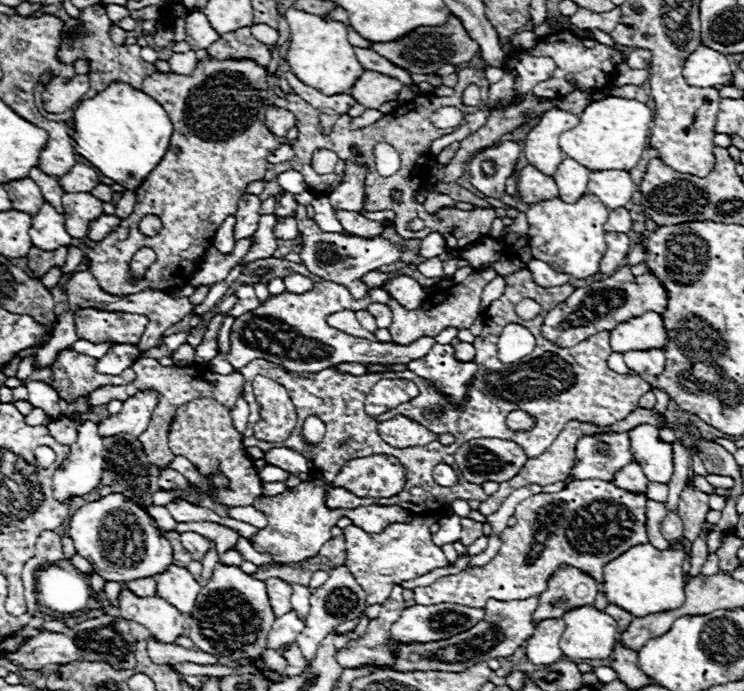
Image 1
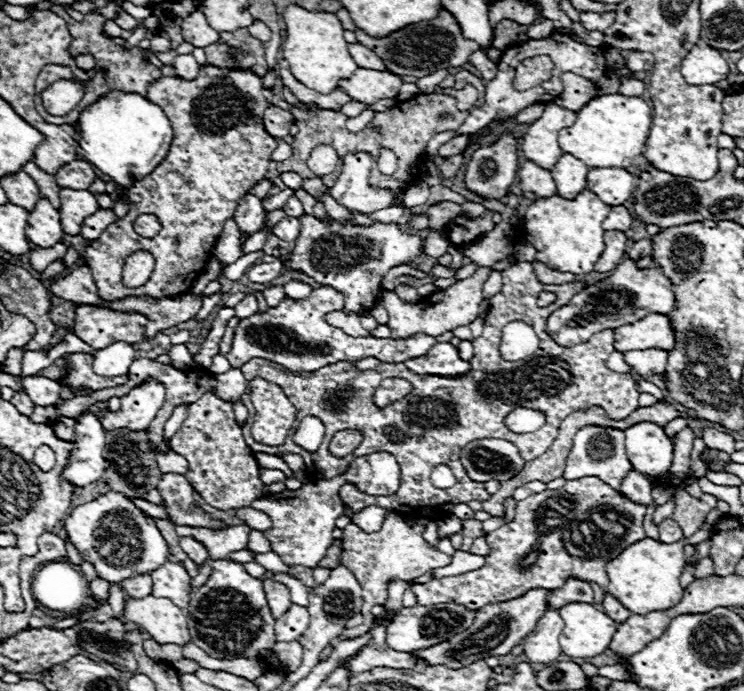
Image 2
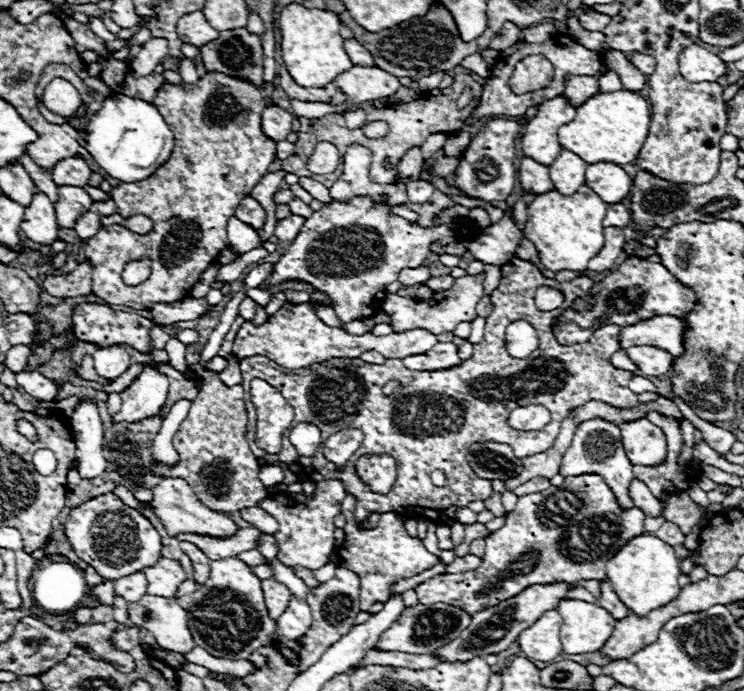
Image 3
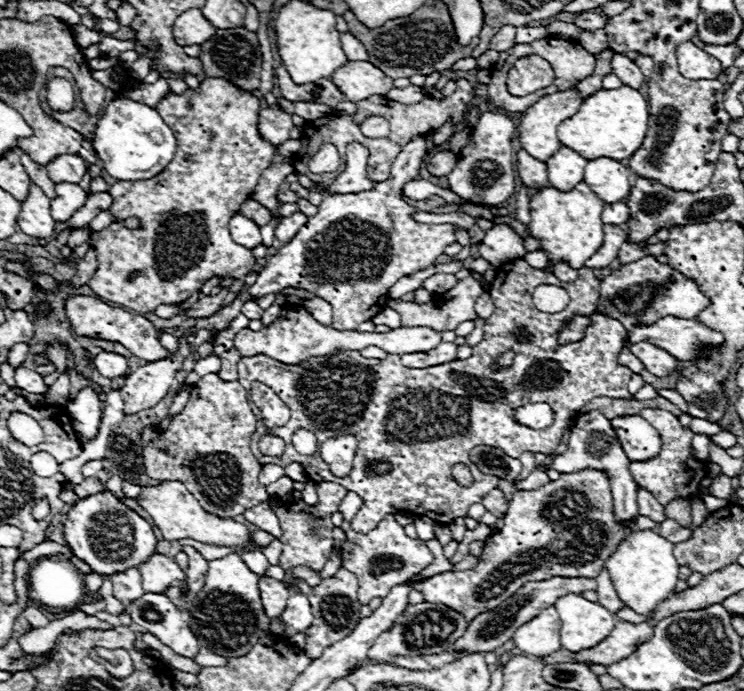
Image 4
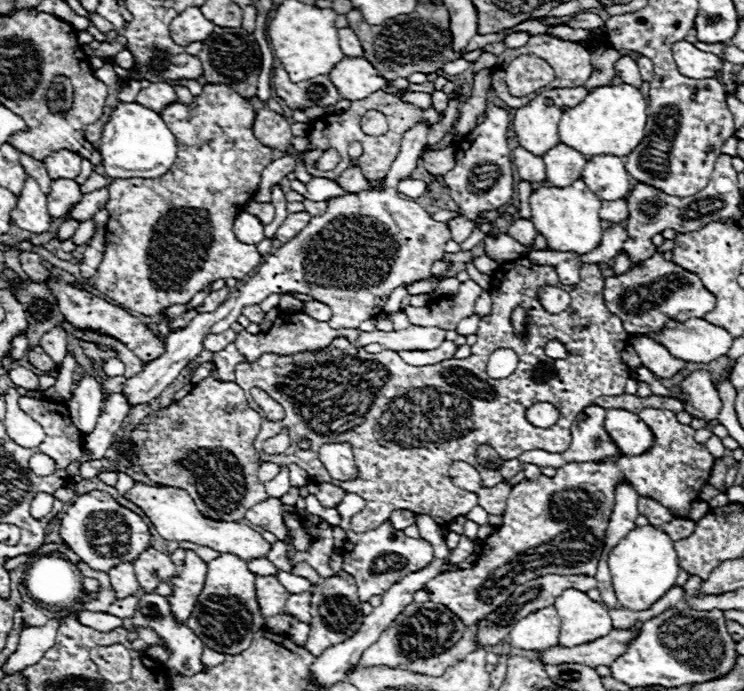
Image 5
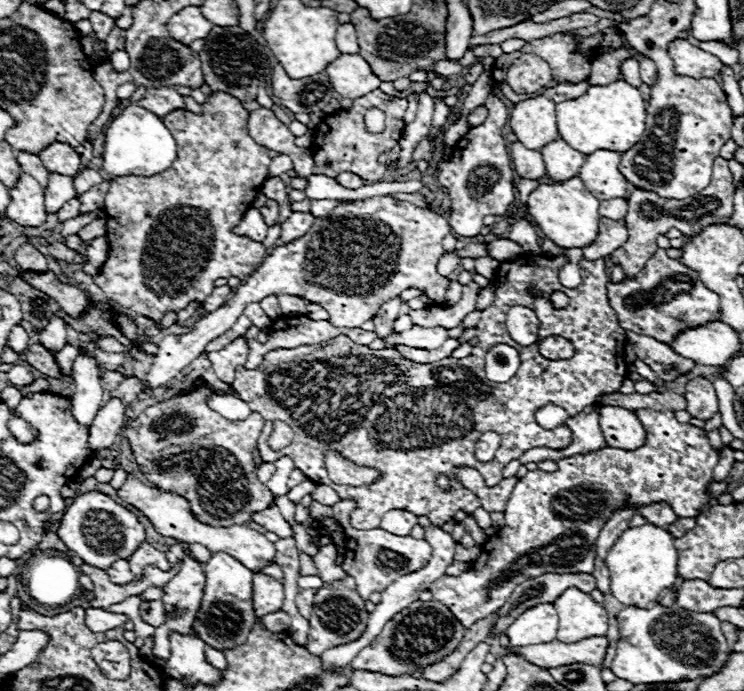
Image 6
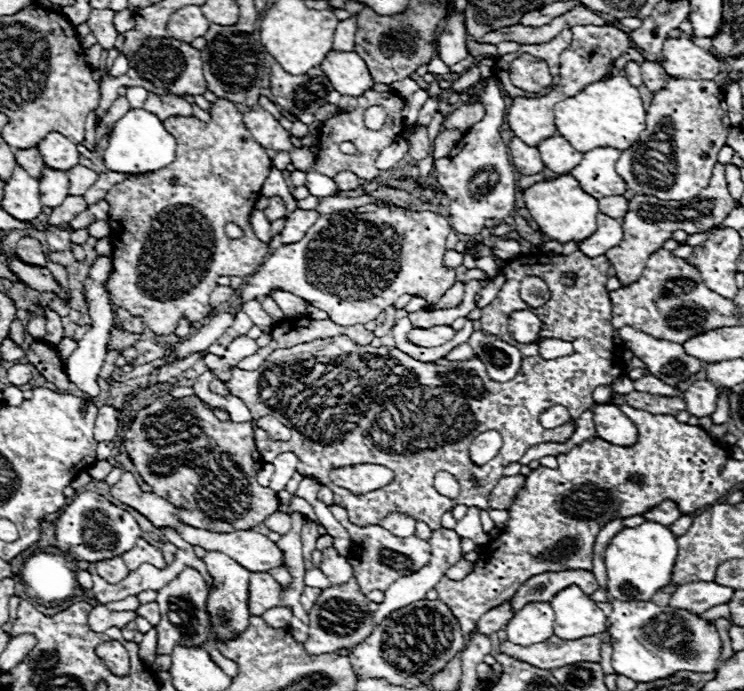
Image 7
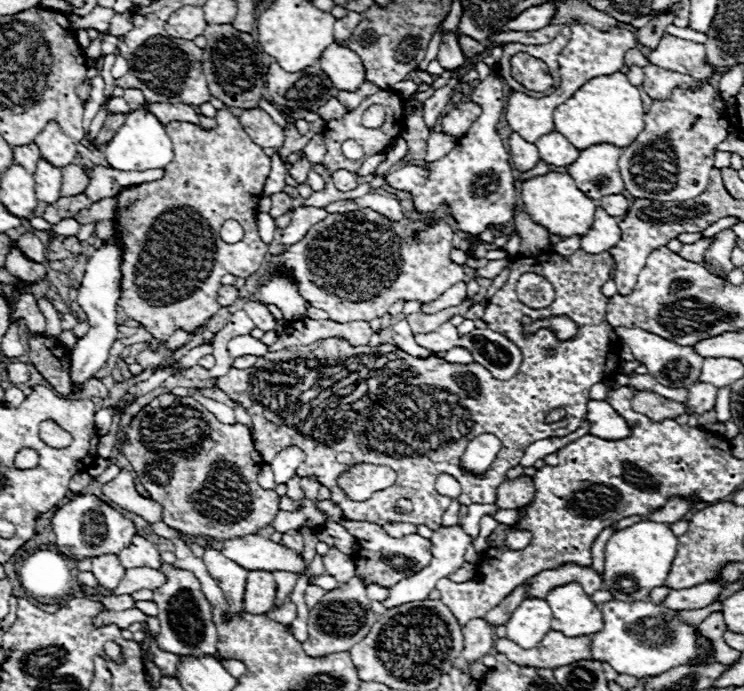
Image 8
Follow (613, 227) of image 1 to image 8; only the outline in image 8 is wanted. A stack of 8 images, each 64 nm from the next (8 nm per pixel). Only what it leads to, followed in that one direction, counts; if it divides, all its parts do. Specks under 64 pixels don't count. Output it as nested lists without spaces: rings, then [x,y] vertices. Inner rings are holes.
[[[612,194],[606,198],[600,198],[598,204],[610,214],[610,216],[624,216],[624,212],[628,212],[630,208],[630,200],[622,194]]]

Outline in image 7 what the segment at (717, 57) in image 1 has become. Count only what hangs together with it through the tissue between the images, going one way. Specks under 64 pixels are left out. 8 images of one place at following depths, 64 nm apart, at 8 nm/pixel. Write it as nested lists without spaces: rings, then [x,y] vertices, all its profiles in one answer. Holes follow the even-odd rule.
[[[666,38],[662,46],[664,62],[656,60],[670,76],[692,78],[692,80],[714,80],[722,70],[722,62],[718,62],[708,50],[698,48],[688,38]]]

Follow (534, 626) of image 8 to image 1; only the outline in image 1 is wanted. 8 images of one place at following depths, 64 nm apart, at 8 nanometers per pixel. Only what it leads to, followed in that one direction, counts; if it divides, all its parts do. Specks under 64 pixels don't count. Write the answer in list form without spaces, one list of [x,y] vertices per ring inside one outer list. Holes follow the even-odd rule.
[[[546,618],[542,620],[534,634],[526,640],[526,656],[534,664],[554,664],[562,658],[562,650],[558,646],[560,636],[564,632],[564,620],[562,618]]]

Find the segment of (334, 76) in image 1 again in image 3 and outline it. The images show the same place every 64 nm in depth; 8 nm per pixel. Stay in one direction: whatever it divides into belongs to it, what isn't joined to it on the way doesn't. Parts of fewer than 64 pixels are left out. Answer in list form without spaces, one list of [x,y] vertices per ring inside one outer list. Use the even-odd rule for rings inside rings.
[[[292,2],[280,12],[278,28],[282,36],[280,40],[282,60],[296,84],[320,88],[332,82],[334,76],[338,76],[340,72],[352,68],[352,60],[344,50],[344,40],[338,34],[338,28],[340,28],[338,14],[330,10],[306,8],[302,4]]]

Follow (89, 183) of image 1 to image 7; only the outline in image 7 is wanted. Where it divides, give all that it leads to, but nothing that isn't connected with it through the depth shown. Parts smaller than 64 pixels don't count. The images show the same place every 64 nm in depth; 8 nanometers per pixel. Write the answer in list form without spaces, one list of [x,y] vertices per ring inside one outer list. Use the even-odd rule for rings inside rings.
[[[50,132],[46,134],[40,144],[40,154],[46,166],[54,168],[54,170],[70,170],[78,164],[78,150],[76,144],[72,144],[66,136],[62,136],[60,132]]]

